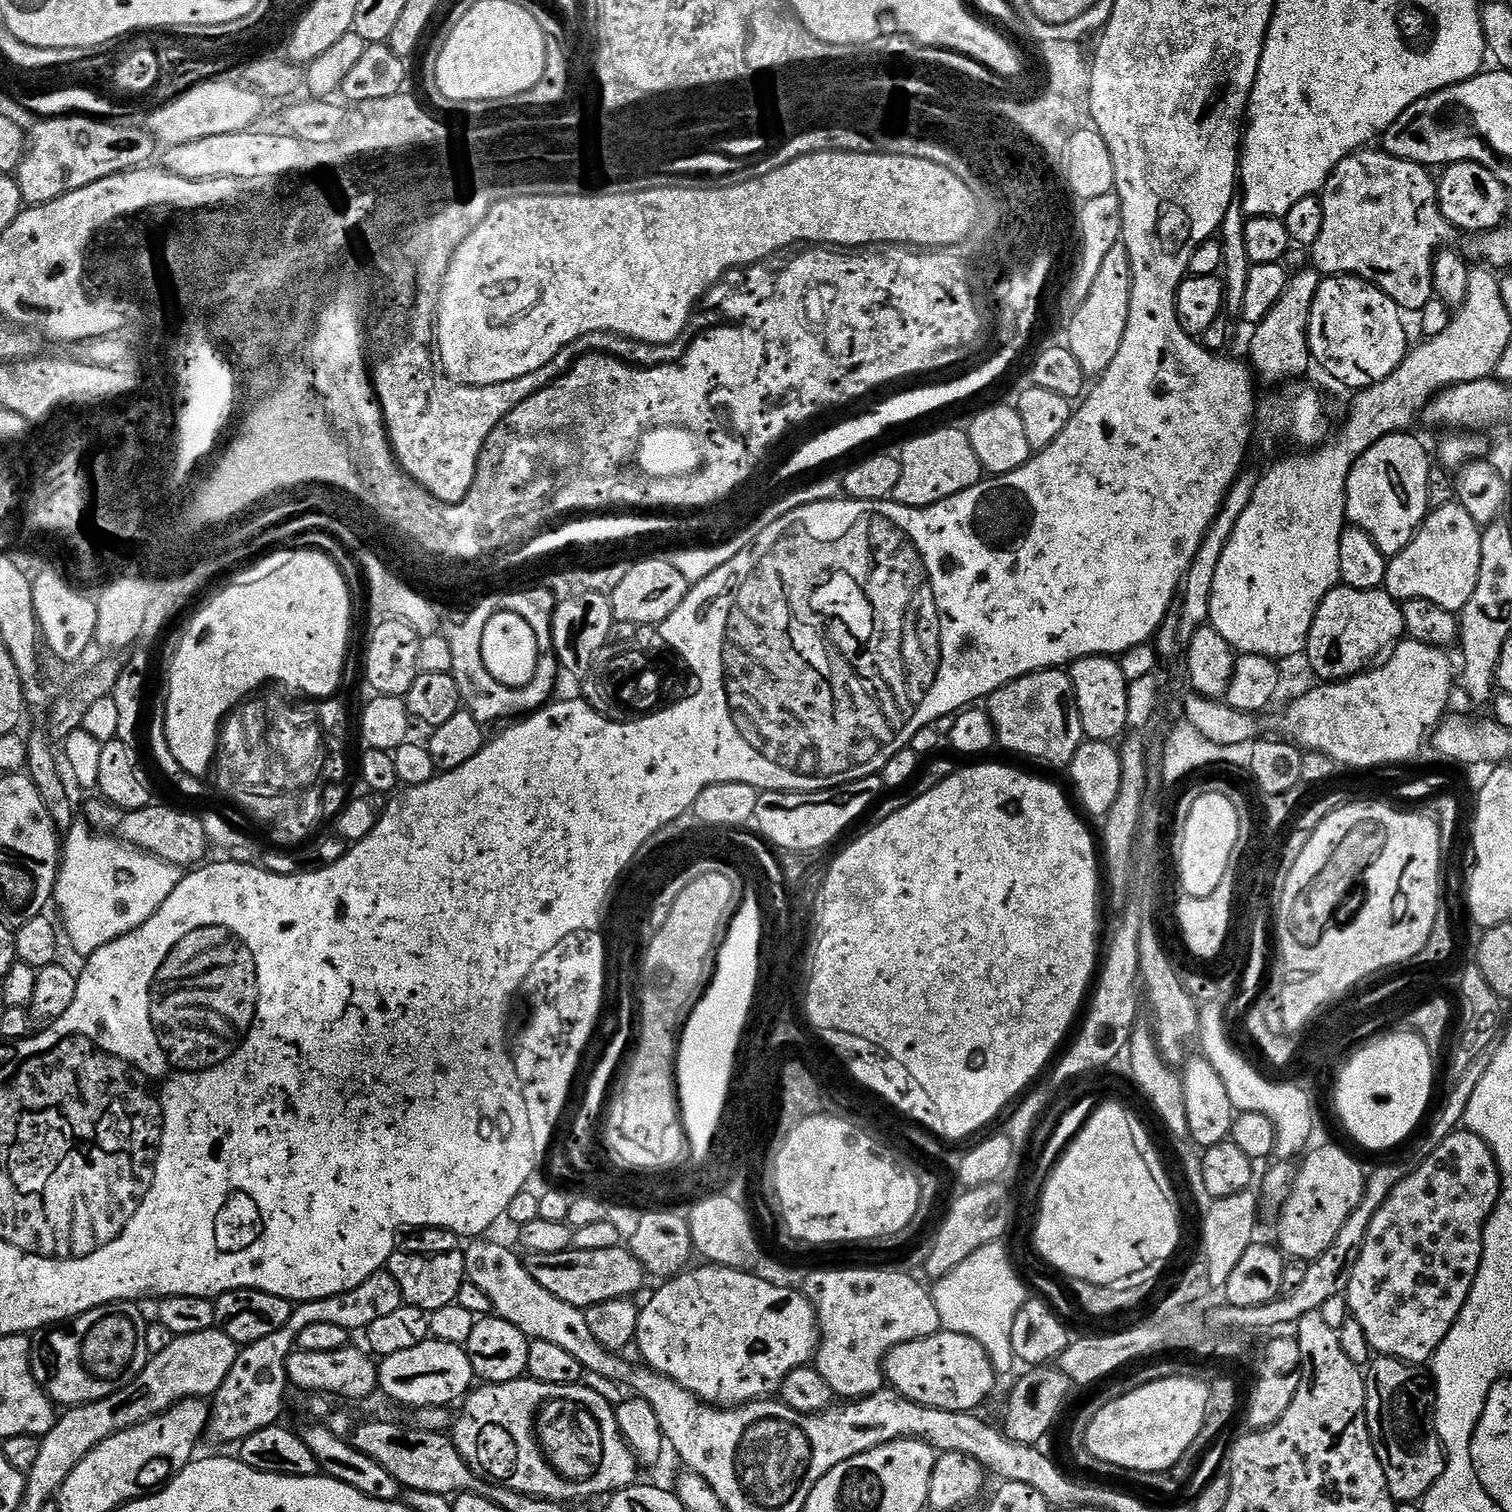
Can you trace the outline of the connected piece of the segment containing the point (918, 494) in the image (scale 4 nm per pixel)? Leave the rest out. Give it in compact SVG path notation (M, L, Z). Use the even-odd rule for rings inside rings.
M963 427L936 428L933 432L924 432L905 442L904 449L898 452L898 459L900 477L891 499L911 508L934 506L954 494L962 494L962 490L970 490L970 486L979 484L985 475L984 467L978 462L978 454L974 454L974 446L970 446L970 438Z

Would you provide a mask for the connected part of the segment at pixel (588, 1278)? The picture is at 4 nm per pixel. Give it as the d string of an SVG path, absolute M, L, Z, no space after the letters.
M624 1246L610 1250L578 1250L571 1247L562 1254L529 1255L526 1263L534 1282L538 1282L542 1290L550 1290L554 1298L562 1298L562 1302L581 1310L602 1302L635 1297L635 1292L646 1281L644 1268Z

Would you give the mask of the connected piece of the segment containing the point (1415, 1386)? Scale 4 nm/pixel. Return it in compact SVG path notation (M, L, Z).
M1377 1355L1367 1365L1364 1389L1366 1390L1366 1414L1370 1438L1378 1454L1378 1462L1382 1462L1382 1470L1386 1474L1386 1482L1392 1499L1397 1504L1423 1501L1424 1495L1432 1489L1434 1482L1442 1478L1446 1459L1444 1446L1440 1443L1440 1435L1436 1432L1436 1393L1431 1375L1417 1365L1395 1360L1393 1356Z

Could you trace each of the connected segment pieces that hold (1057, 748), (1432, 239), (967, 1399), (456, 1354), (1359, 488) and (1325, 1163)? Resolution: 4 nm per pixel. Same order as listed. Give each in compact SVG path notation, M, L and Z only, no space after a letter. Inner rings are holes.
M1046 668L1043 672L1031 672L1006 686L1002 686L986 701L986 711L996 731L996 744L1008 752L1029 756L1032 760L1045 760L1048 764L1071 765L1074 754L1084 743L1086 737L1076 705L1076 695L1072 689L1072 679L1067 671Z
M1372 150L1352 153L1338 162L1335 170L1328 175L1324 191L1318 196L1322 206L1322 230L1312 243L1310 264L1324 278L1359 276L1375 288L1382 289L1405 313L1416 314L1434 298L1432 259L1441 246L1447 245L1444 243L1454 235L1454 229L1440 213L1438 184L1425 165L1394 158L1383 150L1368 151Z
M939 1331L933 1336L918 1338L914 1342L902 1342L894 1346L884 1359L884 1378L887 1387L910 1402L927 1408L950 1410L951 1412L976 1412L988 1400L988 1395L996 1388L998 1374L992 1365L992 1358L985 1348L966 1334Z
M431 1338L422 1341L410 1350L401 1350L399 1354L390 1354L379 1361L378 1371L380 1382L378 1385L381 1393L385 1392L396 1404L405 1404L409 1410L418 1408L443 1408L452 1406L452 1403L463 1401L473 1387L474 1373L472 1363L467 1351L459 1344L442 1342Z
M1395 432L1392 436L1382 438L1356 459L1350 470L1350 478L1346 482L1346 520L1349 525L1360 528L1378 546L1378 550L1386 557L1394 557L1416 537L1420 525L1430 509L1427 504L1427 476L1433 465L1428 462L1428 452L1412 437L1412 434Z
M1330 1142L1322 1150L1308 1152L1299 1161L1290 1194L1278 1208L1280 1217L1276 1220L1277 1241L1275 1240L1275 1243L1285 1257L1311 1262L1317 1260L1322 1254L1326 1254L1334 1238L1338 1238L1338 1230L1342 1230L1346 1218L1350 1218L1350 1214L1354 1214L1355 1208L1358 1207L1358 1202L1362 1202L1365 1179L1366 1168L1363 1168L1346 1149L1335 1148L1335 1143Z

